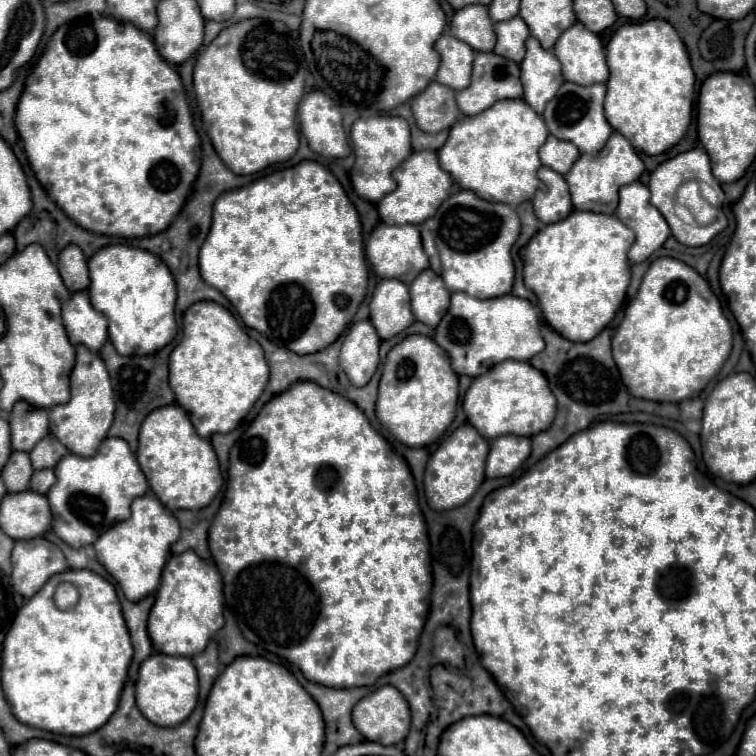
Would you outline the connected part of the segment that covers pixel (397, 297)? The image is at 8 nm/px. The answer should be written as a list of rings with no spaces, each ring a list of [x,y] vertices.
[[[381,279],[373,291],[371,321],[381,339],[391,339],[413,323],[413,313],[409,307],[409,289],[403,281]]]

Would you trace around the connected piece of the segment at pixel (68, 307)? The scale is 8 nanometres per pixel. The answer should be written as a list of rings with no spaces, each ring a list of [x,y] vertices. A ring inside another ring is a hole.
[[[77,291],[69,297],[69,301],[63,303],[63,325],[65,325],[67,337],[73,345],[83,343],[87,349],[99,351],[101,345],[107,341],[107,319],[91,307],[87,291]]]

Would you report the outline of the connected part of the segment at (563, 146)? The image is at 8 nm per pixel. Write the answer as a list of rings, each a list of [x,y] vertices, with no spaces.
[[[549,135],[547,141],[545,141],[545,145],[539,149],[539,159],[541,159],[541,163],[543,163],[545,167],[549,167],[549,169],[561,173],[561,175],[565,175],[565,173],[571,169],[573,161],[575,161],[579,155],[581,155],[581,153],[579,153],[579,149],[577,149],[573,143],[561,141],[561,139],[553,137],[553,135]]]

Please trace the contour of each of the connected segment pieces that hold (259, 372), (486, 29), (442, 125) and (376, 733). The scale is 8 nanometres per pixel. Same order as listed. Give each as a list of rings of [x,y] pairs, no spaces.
[[[199,301],[191,305],[183,315],[183,339],[169,355],[169,387],[175,393],[177,405],[181,405],[189,419],[193,421],[197,433],[201,437],[211,437],[213,433],[229,433],[239,421],[249,413],[253,403],[265,389],[269,379],[269,367],[263,357],[263,349],[257,341],[253,341],[231,315],[229,309],[215,301]]]
[[[467,5],[455,11],[449,31],[453,37],[465,41],[473,51],[491,51],[495,47],[493,21],[485,5]]]
[[[431,81],[425,91],[413,97],[411,109],[417,127],[425,133],[439,133],[449,129],[459,117],[455,91],[437,81]]]
[[[383,685],[353,707],[353,725],[367,741],[395,745],[409,731],[409,705],[393,685]]]

